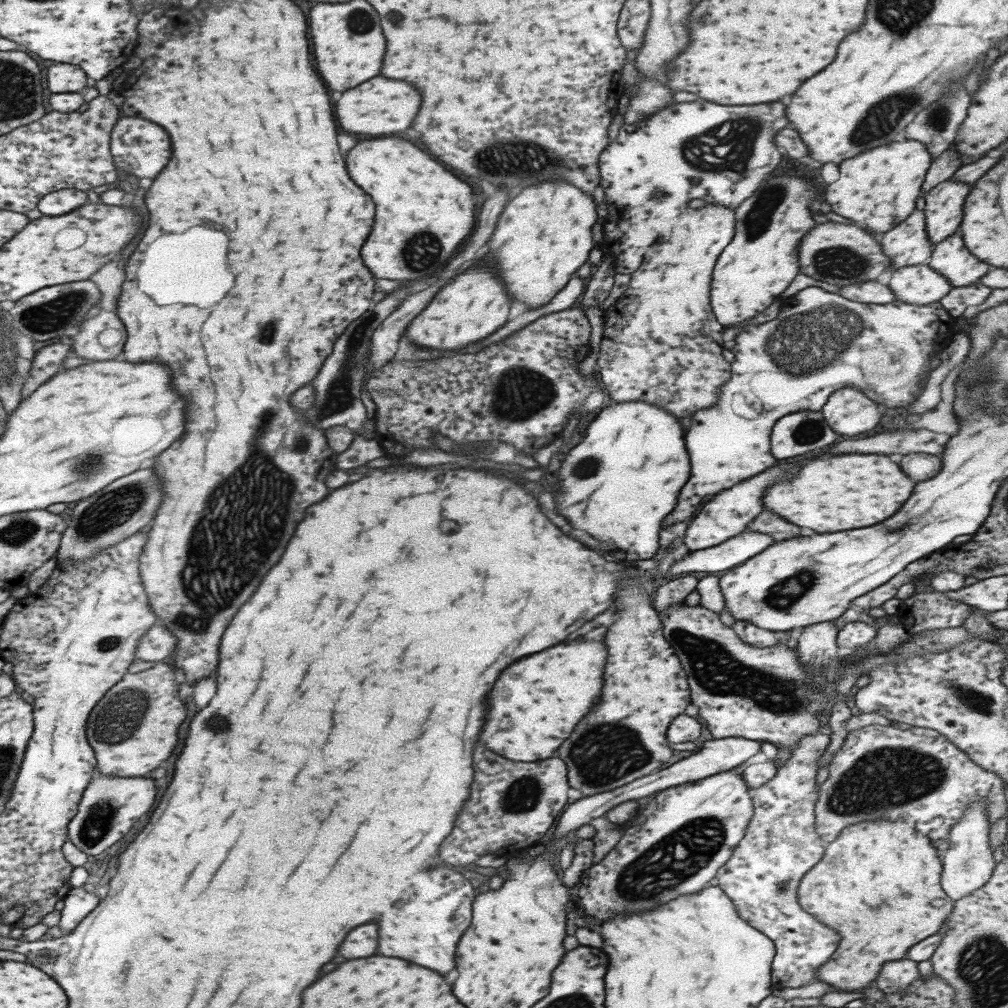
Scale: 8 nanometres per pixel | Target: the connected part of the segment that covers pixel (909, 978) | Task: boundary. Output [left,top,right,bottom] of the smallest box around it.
[875,958,921,996]

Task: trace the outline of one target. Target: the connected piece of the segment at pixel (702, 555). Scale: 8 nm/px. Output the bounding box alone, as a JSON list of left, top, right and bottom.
[667,532,773,574]

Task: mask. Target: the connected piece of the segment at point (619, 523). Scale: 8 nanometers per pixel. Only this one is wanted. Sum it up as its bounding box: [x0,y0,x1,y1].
[553,402,689,564]

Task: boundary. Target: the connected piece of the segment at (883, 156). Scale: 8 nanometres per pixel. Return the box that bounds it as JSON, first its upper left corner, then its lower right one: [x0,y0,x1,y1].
[825,140,931,234]

